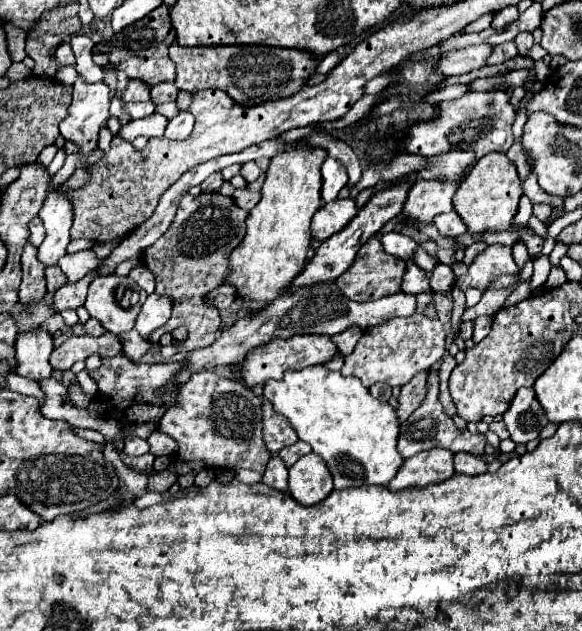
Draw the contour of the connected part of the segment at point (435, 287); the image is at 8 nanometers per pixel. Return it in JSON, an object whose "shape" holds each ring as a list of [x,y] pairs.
{"shape":[[[438,263],[432,277],[430,277],[430,287],[434,293],[448,293],[452,289],[452,283],[454,283],[454,273],[448,265],[442,265]]]}

